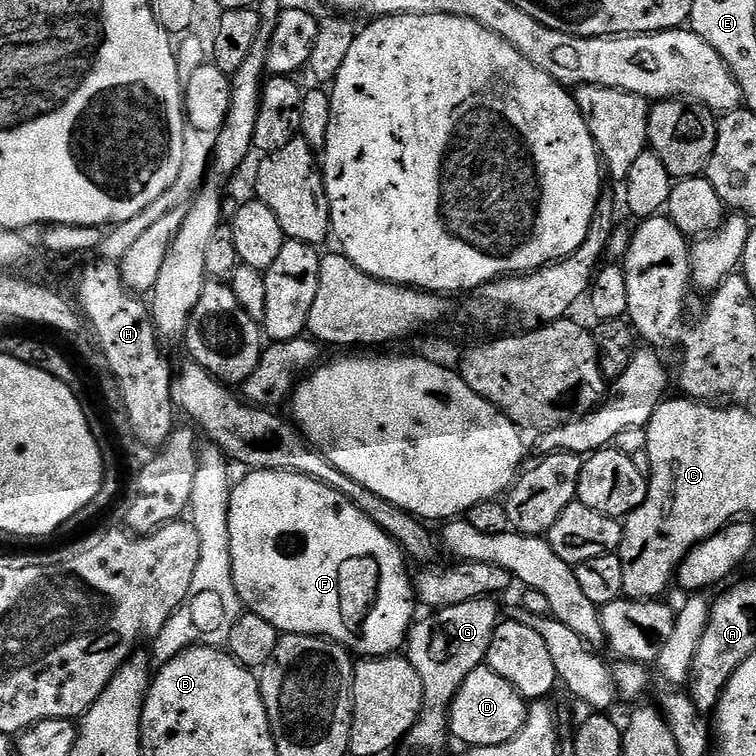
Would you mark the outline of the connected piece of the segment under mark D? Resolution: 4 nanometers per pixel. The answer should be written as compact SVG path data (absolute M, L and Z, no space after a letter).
M487 666L475 668L462 682L458 694L454 698L452 708L448 711L448 727L451 735L456 736L472 750L486 746L498 746L502 742L510 742L526 726L529 701L525 700L502 674L498 674Z

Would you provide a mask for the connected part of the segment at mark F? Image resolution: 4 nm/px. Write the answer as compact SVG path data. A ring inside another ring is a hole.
M248 474L248 477L241 484L239 481L233 487L233 503L228 511L232 581L236 587L236 593L240 596L241 605L247 611L266 618L266 622L270 622L270 626L274 626L282 634L293 632L294 634L306 634L307 636L323 636L336 641L337 644L344 645L349 652L359 654L364 658L390 656L399 653L405 647L409 631L414 623L414 617L417 615L417 613L415 614L416 608L418 609L417 601L414 599L414 580L410 572L408 576L409 561L406 559L404 549L391 536L385 534L377 524L370 522L370 518L366 518L366 514L362 514L362 510L358 510L358 506L354 506L350 502L350 498L338 494L338 490L334 490L314 478L309 476L299 477L300 492L291 492L288 488L271 488L264 481L267 479L264 478L260 478L260 481L256 484L255 478L257 479L255 475Z

